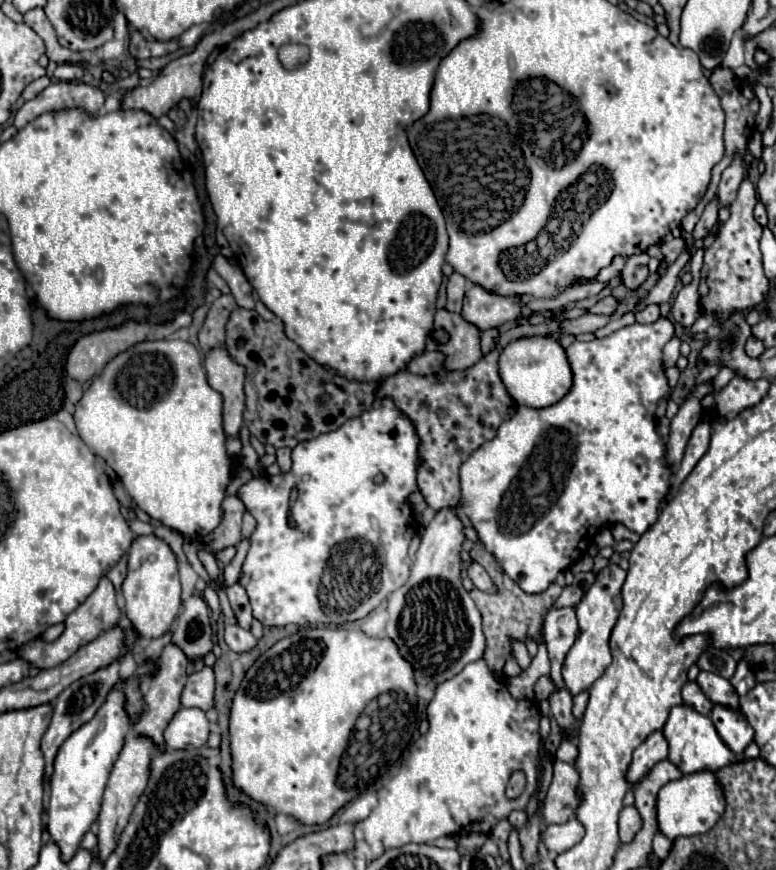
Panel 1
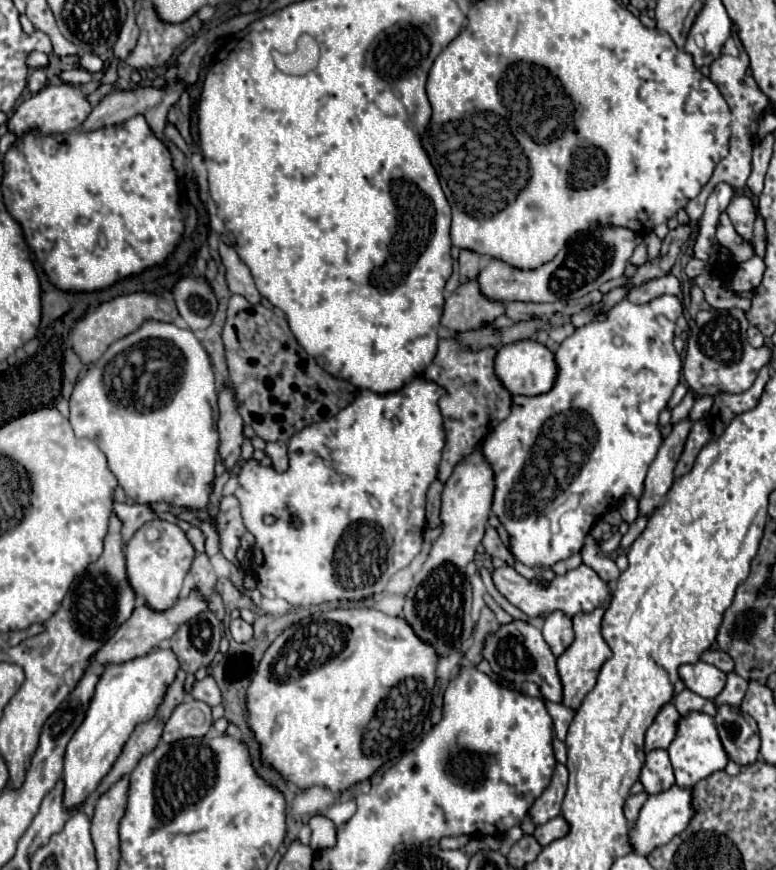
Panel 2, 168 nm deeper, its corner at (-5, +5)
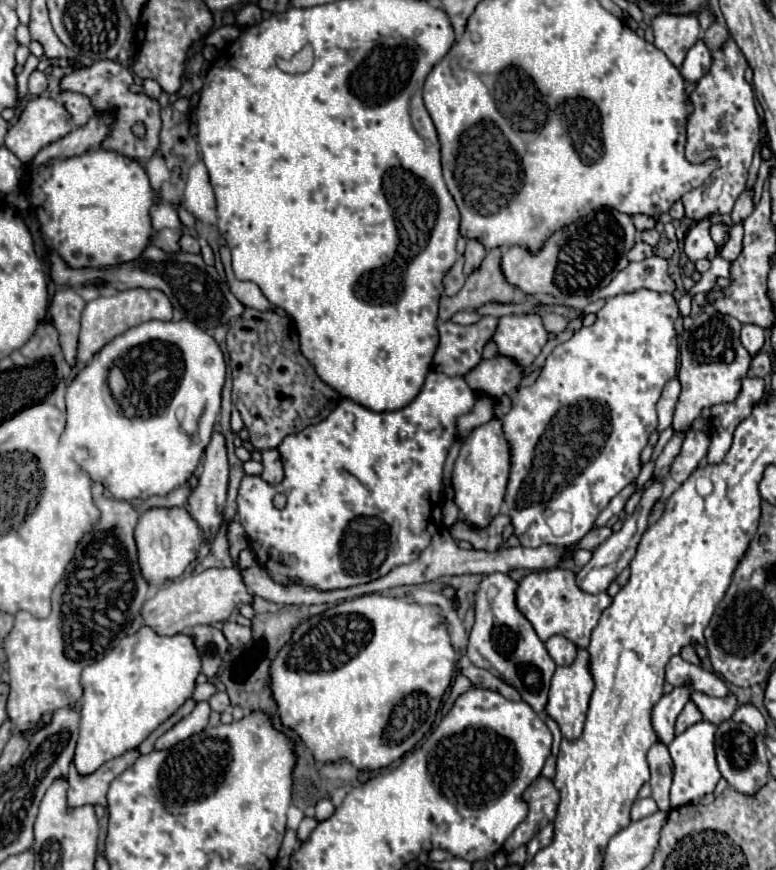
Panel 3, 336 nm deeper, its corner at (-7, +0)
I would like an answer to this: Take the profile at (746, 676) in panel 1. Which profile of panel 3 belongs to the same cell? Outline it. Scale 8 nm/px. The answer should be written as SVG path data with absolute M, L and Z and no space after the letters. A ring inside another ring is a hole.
M693 692L691 700L703 712L703 718L713 724L729 720L737 710L737 696L733 692L729 692L725 698L711 698L711 696L701 696L701 692Z

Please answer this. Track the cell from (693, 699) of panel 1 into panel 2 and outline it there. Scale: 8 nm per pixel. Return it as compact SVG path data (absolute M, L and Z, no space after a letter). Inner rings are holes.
M683 689L677 699L675 699L675 707L679 709L681 717L693 713L693 711L701 711L701 713L707 713L707 715L715 715L717 707L711 699L703 699L701 695L695 695L693 691L689 689Z

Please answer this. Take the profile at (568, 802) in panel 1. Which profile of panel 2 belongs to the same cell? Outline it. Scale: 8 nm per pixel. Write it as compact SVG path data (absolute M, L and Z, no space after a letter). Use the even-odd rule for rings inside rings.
M557 765L555 773L553 773L553 779L551 779L551 785L543 791L541 799L537 799L529 807L527 817L535 825L543 825L549 819L557 817L561 813L561 801L563 801L565 791L567 791L567 767L565 765Z

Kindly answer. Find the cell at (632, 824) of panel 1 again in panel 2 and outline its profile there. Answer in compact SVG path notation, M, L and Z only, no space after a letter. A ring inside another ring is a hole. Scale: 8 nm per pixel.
M643 791L643 793L639 793L639 795L631 795L631 797L625 801L625 817L627 817L629 823L633 823L633 821L637 819L639 809L641 809L643 803L647 801L647 797L649 797L649 795Z

